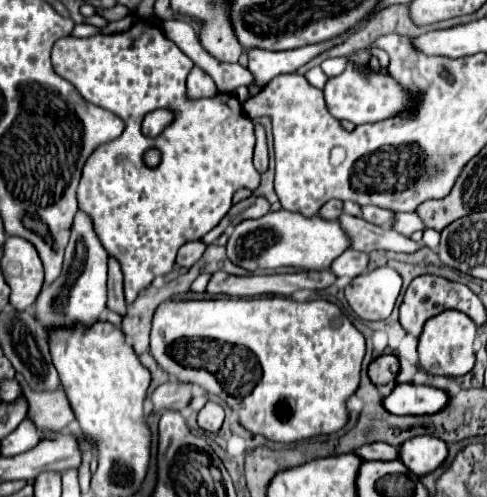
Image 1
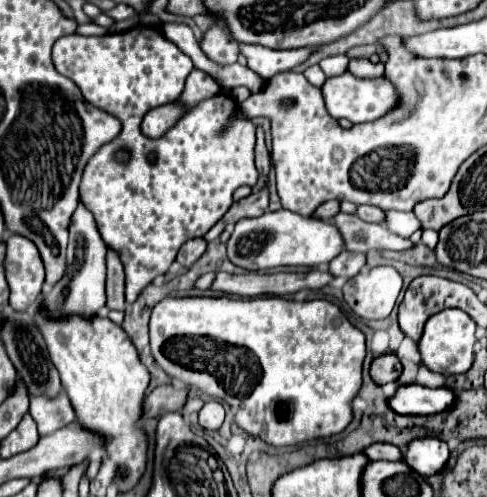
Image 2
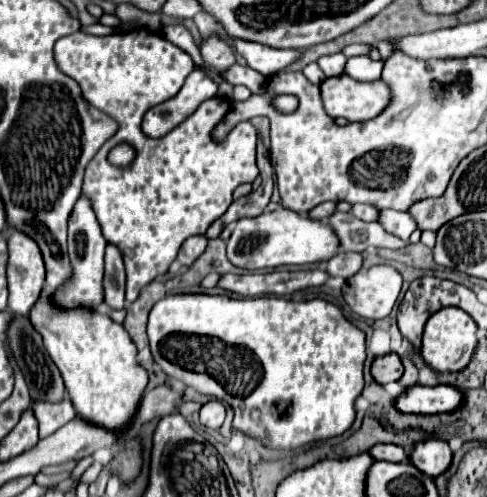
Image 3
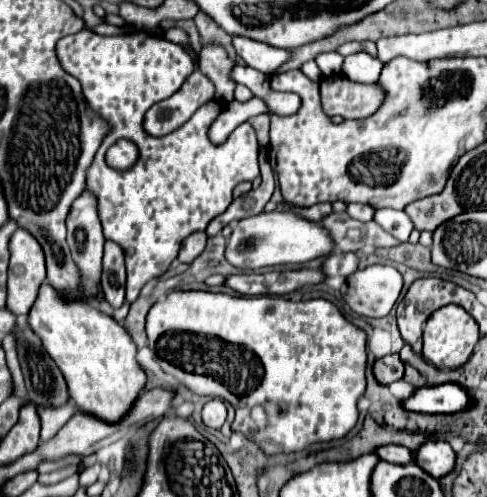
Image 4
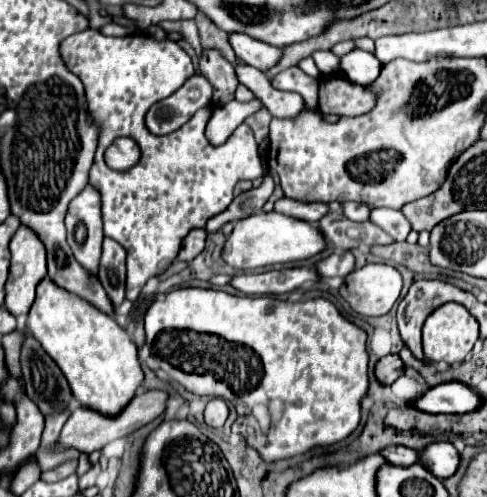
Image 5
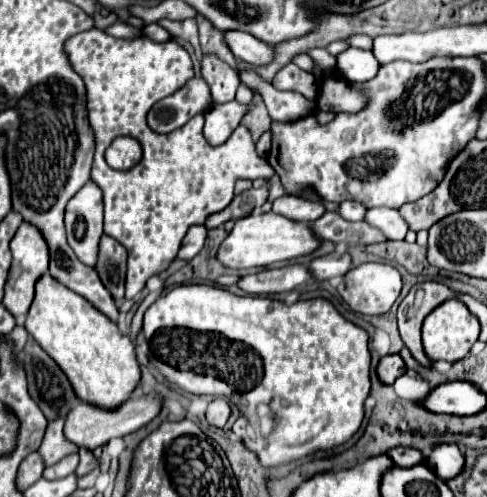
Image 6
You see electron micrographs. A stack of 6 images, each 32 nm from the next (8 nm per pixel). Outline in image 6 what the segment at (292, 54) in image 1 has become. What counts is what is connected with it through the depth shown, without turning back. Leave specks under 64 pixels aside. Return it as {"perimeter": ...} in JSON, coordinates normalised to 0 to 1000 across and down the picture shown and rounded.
{"perimeter":[[[493,60],[460,64],[460,85],[468,89],[468,97],[489,121],[513,129],[546,129],[559,121],[559,97],[538,80],[513,72],[509,64],[493,64]]]}

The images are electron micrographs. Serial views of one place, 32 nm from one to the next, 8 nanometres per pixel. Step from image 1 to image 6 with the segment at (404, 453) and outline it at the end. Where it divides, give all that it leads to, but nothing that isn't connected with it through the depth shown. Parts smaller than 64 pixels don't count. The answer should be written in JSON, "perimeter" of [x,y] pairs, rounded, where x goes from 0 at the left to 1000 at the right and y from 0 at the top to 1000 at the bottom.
{"perimeter":[[[903,893],[883,909],[875,934],[895,950],[895,958],[924,966],[953,946],[953,913],[936,893]]]}

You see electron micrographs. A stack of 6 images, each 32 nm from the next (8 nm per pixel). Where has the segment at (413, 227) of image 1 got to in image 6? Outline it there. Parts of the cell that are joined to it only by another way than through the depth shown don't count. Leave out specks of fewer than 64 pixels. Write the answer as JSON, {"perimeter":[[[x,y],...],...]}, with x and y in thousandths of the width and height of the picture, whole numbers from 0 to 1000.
{"perimeter":[[[760,419],[747,435],[747,443],[780,463],[797,483],[830,483],[838,455],[830,451],[830,443],[817,435],[817,423],[801,423],[801,419]]]}

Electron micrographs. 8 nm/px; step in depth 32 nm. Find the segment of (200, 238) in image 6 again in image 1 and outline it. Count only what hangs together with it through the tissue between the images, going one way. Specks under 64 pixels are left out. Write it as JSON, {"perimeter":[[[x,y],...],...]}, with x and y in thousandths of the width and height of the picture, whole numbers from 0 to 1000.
{"perimeter":[[[394,483],[394,487],[382,487],[370,503],[366,503],[366,519],[361,527],[378,539],[390,539],[398,527],[407,527],[415,519],[423,503],[423,491],[415,491],[415,483]]]}

